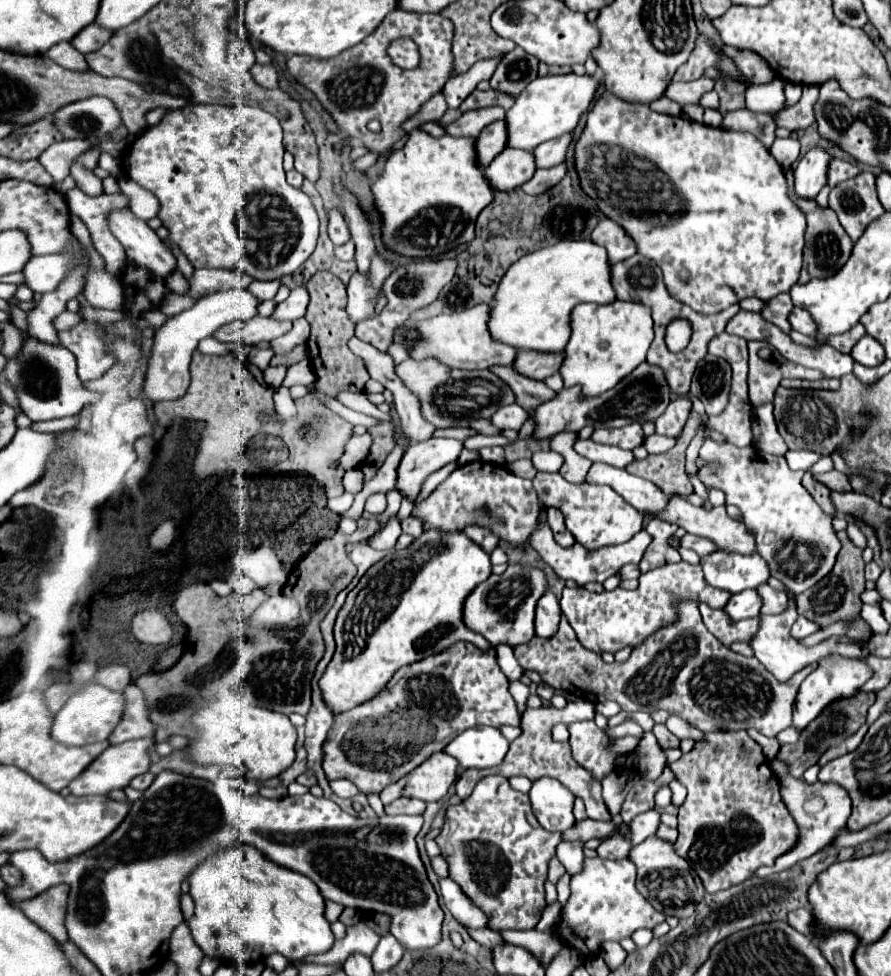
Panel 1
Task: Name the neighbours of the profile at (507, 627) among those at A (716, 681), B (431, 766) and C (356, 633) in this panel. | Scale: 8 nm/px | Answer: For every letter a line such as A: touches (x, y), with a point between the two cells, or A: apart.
A: touches (524, 642)
B: apart
C: touches (463, 620)

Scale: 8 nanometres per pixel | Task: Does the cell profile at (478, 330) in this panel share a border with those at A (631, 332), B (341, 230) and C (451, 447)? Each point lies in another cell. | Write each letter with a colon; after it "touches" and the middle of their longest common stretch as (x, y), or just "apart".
A: apart
B: apart
C: apart

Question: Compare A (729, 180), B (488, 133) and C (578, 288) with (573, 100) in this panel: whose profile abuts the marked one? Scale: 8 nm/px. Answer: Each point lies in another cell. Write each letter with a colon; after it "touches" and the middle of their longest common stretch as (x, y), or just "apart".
A: touches (590, 105)
B: touches (506, 132)
C: apart

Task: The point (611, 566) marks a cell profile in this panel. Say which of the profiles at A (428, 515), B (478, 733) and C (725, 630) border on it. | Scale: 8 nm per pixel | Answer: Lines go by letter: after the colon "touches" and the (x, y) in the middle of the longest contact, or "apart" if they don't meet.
A: touches (538, 525)
B: apart
C: apart

